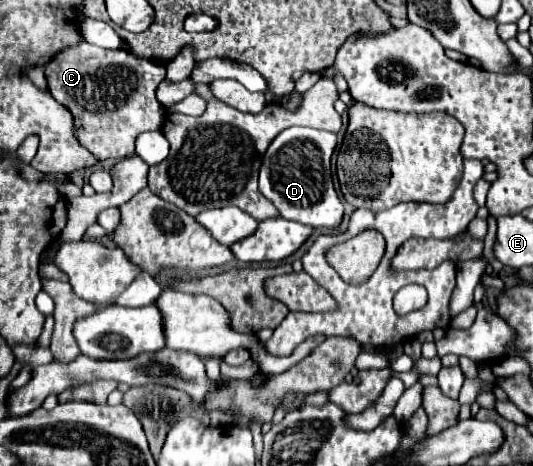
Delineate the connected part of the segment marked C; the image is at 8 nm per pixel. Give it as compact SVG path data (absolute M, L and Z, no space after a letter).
M80 42L50 58L44 72L50 94L70 110L76 122L78 142L100 162L132 156L138 134L162 128L164 110L156 100L156 86L166 76L162 62L136 58L122 48L106 50Z

